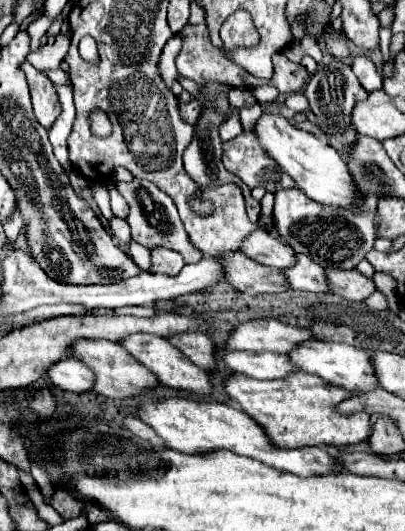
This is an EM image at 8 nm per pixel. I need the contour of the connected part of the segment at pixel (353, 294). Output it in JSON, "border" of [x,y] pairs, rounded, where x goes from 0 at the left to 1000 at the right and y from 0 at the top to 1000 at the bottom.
{"border":[[[884,507],[810,510],[810,525],[815,525],[820,552],[830,552],[859,567],[899,567],[928,548],[919,522],[894,518]]]}

